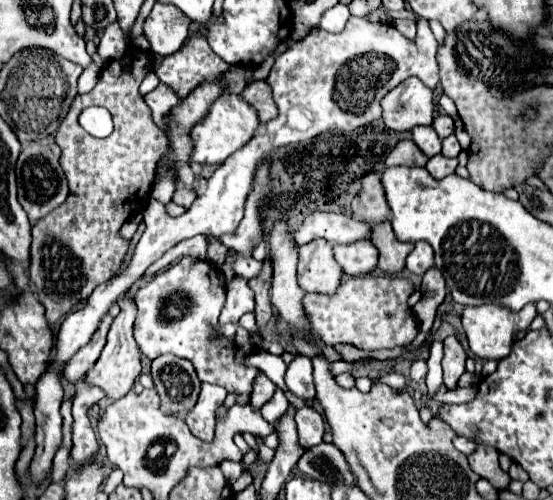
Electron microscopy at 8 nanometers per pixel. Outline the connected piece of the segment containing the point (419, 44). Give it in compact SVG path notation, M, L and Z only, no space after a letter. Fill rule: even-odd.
M350 16L346 28L340 34L330 34L322 28L312 28L304 40L288 40L288 50L276 56L274 66L268 76L268 84L274 92L274 102L278 106L278 116L266 124L264 134L256 134L246 146L236 150L208 180L208 188L194 200L190 210L178 218L166 214L164 204L150 198L146 208L142 210L146 232L136 244L132 258L112 280L100 284L86 304L78 310L70 312L58 332L56 338L56 362L48 366L46 374L36 384L36 452L30 464L30 474L34 482L40 482L46 472L52 468L52 458L62 440L62 386L60 386L60 370L68 362L76 350L80 350L96 332L100 318L108 312L110 304L118 300L118 296L140 280L146 268L158 260L166 250L176 246L180 240L192 236L222 236L224 232L234 232L244 214L244 202L252 190L254 172L258 164L268 158L268 154L276 152L282 146L298 144L304 140L312 140L322 132L346 134L360 126L366 126L380 118L380 98L388 94L388 90L396 88L402 80L410 76L418 76L428 88L436 88L438 84L438 64L436 64L438 42L428 28L424 18L418 18L418 32L414 40L408 40L400 34L390 22L368 22L356 16Z

